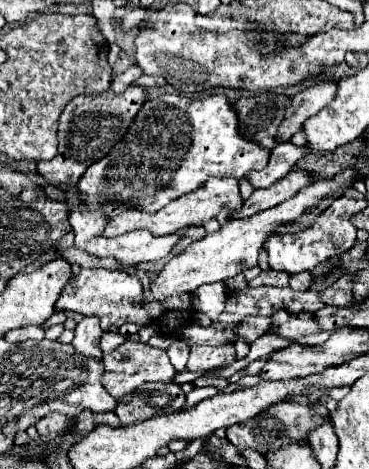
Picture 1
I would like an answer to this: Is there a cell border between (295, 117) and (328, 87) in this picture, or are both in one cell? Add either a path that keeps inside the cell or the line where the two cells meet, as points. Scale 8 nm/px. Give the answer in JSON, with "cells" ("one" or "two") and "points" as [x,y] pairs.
{"cells":"one","points":[[312,106]]}

